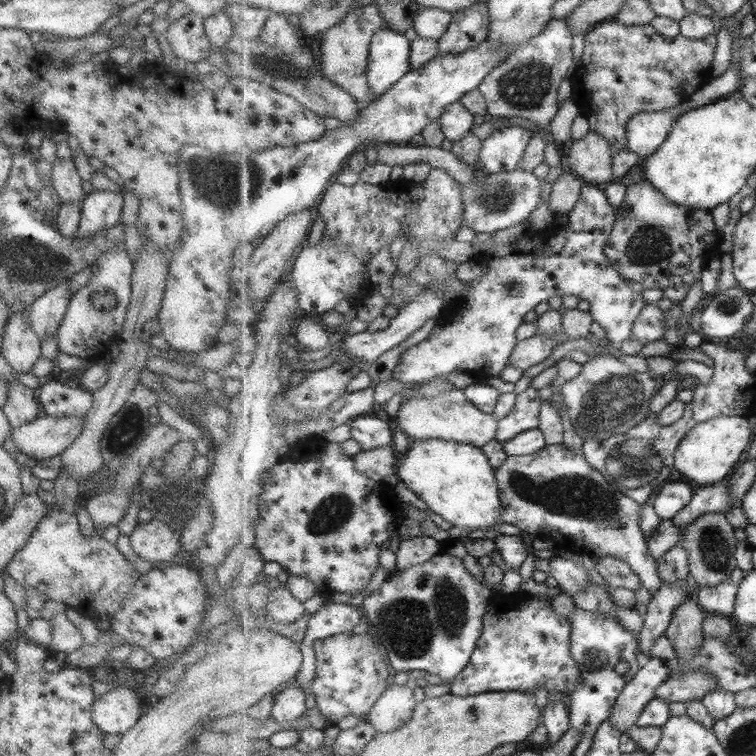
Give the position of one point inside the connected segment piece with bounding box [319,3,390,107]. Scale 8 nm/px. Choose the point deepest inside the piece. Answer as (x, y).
(344, 56)

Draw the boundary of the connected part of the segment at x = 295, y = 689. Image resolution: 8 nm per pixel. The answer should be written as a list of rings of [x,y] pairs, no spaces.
[[[289,683],[287,689],[279,689],[276,692],[272,710],[272,723],[295,722],[297,718],[303,718],[305,710],[307,710],[305,692],[295,683]]]

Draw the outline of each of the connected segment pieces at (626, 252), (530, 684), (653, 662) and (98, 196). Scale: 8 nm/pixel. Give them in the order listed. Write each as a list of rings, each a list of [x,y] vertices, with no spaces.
[[[644,179],[629,186],[606,246],[606,256],[624,279],[639,282],[645,289],[682,286],[688,290],[693,282],[701,280],[709,252],[715,250],[719,240],[720,231],[710,211],[676,205]]]
[[[526,595],[525,598],[521,598],[519,606],[516,607],[507,607],[502,606],[493,606],[487,610],[487,616],[485,616],[485,625],[482,638],[478,640],[478,647],[475,648],[471,662],[465,667],[462,674],[455,678],[455,682],[451,683],[450,693],[455,696],[475,696],[485,692],[509,692],[509,691],[519,691],[519,692],[535,692],[539,688],[546,689],[549,693],[559,692],[559,690],[565,690],[565,692],[575,692],[581,688],[583,684],[583,678],[581,676],[581,667],[579,663],[575,661],[573,653],[571,653],[571,621],[567,616],[561,616],[559,613],[555,612],[553,608],[552,598],[549,596],[546,597],[532,597],[531,595]]]
[[[652,657],[643,663],[642,669],[623,689],[610,717],[611,723],[622,735],[628,733],[629,727],[637,724],[645,707],[655,698],[657,688],[670,673],[669,663],[661,661],[661,658]]]
[[[92,190],[80,201],[79,224],[76,234],[91,238],[97,231],[119,224],[122,209],[121,193]]]

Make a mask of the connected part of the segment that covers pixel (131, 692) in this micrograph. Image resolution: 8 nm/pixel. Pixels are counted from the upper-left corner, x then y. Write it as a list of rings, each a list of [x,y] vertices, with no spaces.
[[[114,683],[114,688],[96,696],[91,705],[91,720],[103,735],[123,735],[141,716],[140,703],[143,700],[145,696],[137,693],[133,688]]]

